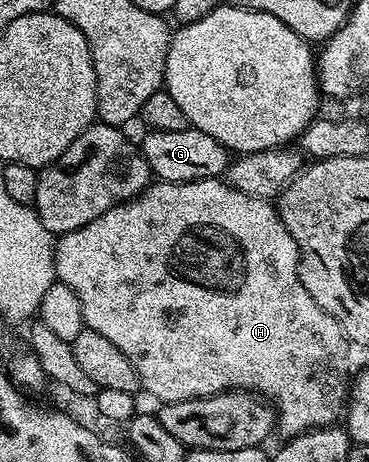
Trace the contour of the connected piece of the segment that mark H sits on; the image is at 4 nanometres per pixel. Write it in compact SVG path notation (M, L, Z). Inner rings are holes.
M208 177L198 181L154 180L138 197L132 197L130 201L103 211L99 219L91 219L91 223L75 231L60 234L53 250L57 281L75 291L79 307L83 311L85 328L99 331L99 335L105 336L110 343L115 343L115 347L119 347L119 351L123 351L123 355L131 359L131 367L135 367L141 380L141 389L149 392L154 397L154 402L182 401L210 397L216 393L248 391L264 397L272 404L276 428L282 429L286 438L306 433L309 429L323 429L342 416L351 384L351 342L338 321L330 313L323 311L323 307L319 307L319 303L311 299L307 287L303 287L297 244L295 239L291 239L291 231L283 227L281 216L277 214L277 206L272 200L244 194L221 177Z

